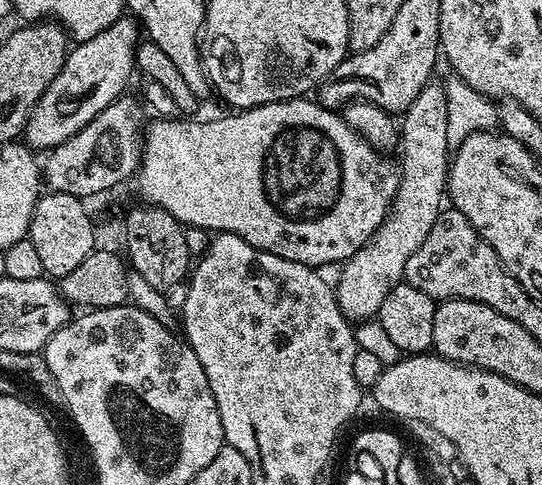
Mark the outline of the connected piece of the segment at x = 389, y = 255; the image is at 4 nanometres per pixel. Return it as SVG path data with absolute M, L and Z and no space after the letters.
M427 84L421 95L417 95L417 99L413 99L413 103L409 103L409 107L401 114L398 151L399 187L397 195L391 200L391 209L385 215L381 227L377 227L375 234L348 261L342 262L340 269L343 270L339 273L339 282L334 282L333 285L337 303L344 316L352 323L370 321L378 314L385 295L389 295L389 291L393 291L393 287L397 287L403 281L405 263L409 263L409 255L413 255L413 251L417 251L417 247L425 243L433 223L437 223L437 215L444 208L447 173L451 169L453 147L449 143L449 119L442 84Z

